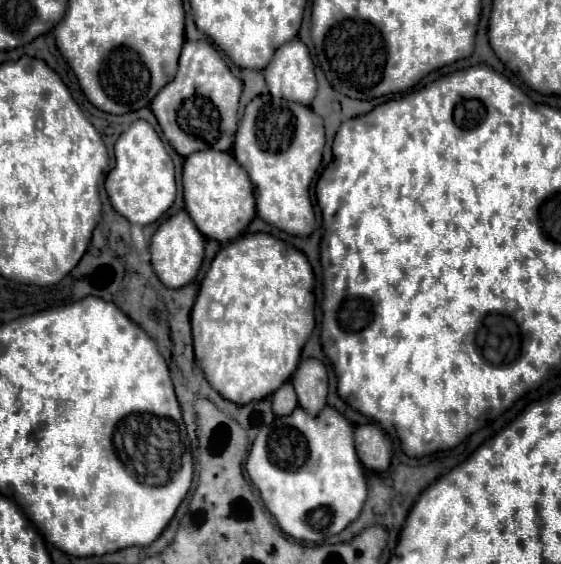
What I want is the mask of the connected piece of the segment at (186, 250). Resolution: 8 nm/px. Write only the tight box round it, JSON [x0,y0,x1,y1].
[150,209,204,289]

